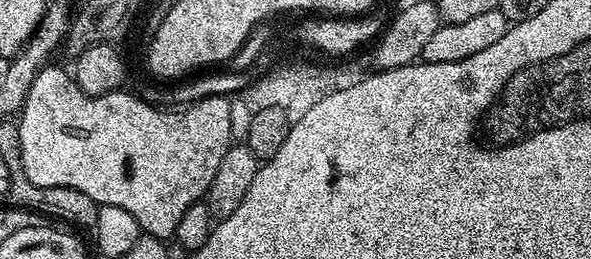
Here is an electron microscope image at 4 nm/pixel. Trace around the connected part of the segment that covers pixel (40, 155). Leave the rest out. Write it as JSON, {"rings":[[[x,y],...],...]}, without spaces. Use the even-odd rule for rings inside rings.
{"rings":[[[46,66],[38,72],[35,82],[31,82],[31,90],[27,94],[25,104],[21,107],[19,113],[21,124],[19,120],[16,125],[16,143],[21,144],[20,171],[31,182],[35,182],[35,186],[63,186],[64,188],[83,190],[83,194],[87,194],[87,198],[91,198],[98,206],[103,204],[120,206],[122,210],[127,210],[127,214],[131,214],[131,218],[135,218],[135,222],[139,222],[144,235],[155,236],[162,242],[168,241],[176,233],[183,214],[187,214],[187,210],[191,210],[191,206],[198,203],[208,193],[211,178],[215,178],[215,170],[219,170],[219,162],[223,162],[223,154],[227,154],[227,150],[231,147],[233,136],[231,132],[230,97],[228,95],[203,97],[202,100],[197,100],[182,107],[180,109],[182,112],[160,112],[159,109],[152,108],[147,101],[140,100],[139,97],[125,92],[129,90],[108,92],[102,96],[87,94],[77,85],[76,79],[70,73],[68,76],[63,69],[53,67]]]}

